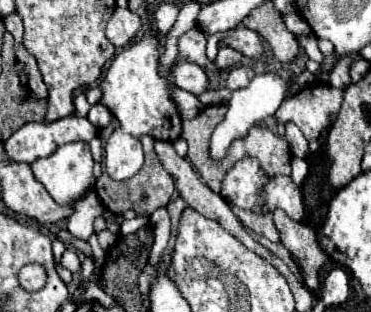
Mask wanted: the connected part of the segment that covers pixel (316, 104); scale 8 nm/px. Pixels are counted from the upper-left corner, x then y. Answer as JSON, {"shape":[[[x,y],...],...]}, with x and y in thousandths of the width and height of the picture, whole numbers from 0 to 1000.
{"shape":[[[838,269],[768,321],[747,353],[747,385],[795,391],[827,449],[876,436],[914,365],[925,288],[887,269]]]}

